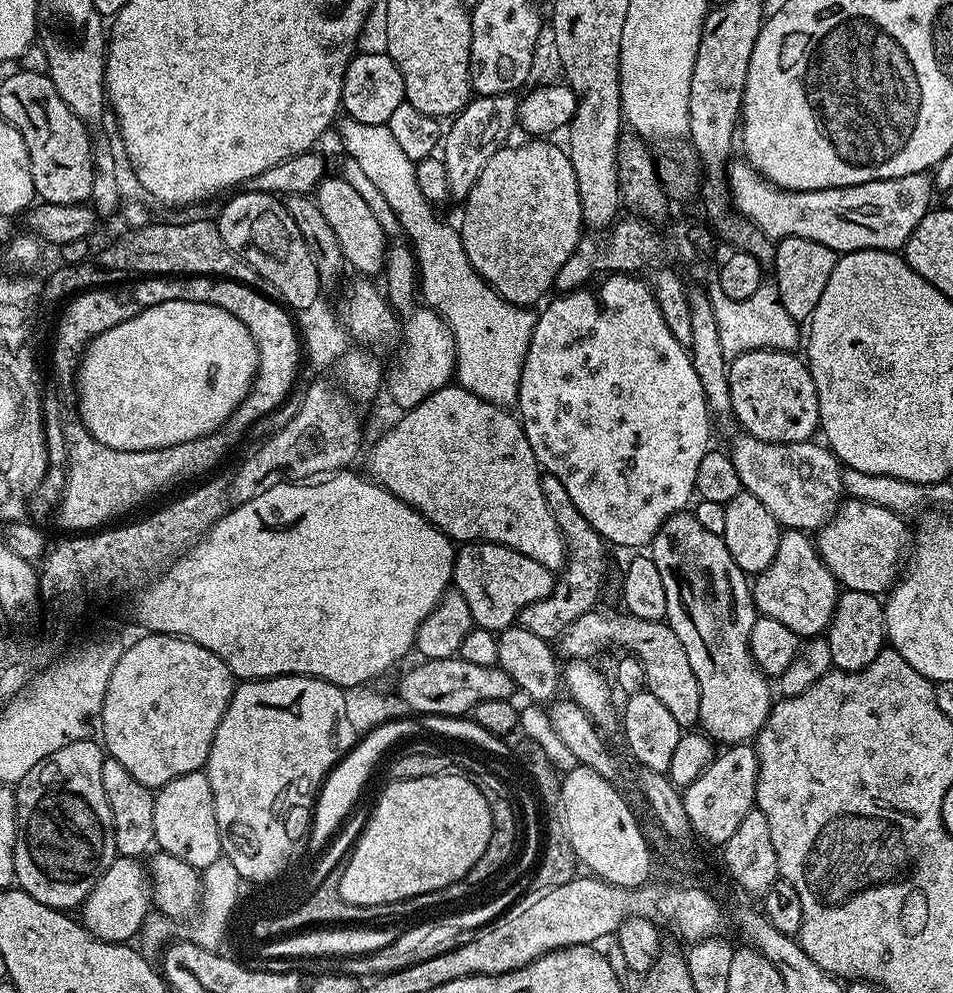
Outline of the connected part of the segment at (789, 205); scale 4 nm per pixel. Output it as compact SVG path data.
M747 162L739 163L729 163L726 169L730 203L735 211L746 217L754 226L758 226L758 230L762 230L762 234L766 234L766 238L773 242L793 236L818 242L837 254L857 252L863 248L880 248L883 252L896 252L903 249L910 234L914 234L918 222L922 222L922 218L933 207L934 185L928 172L906 174L902 178L875 180L845 188L791 192L785 188L777 188L764 177L756 175Z

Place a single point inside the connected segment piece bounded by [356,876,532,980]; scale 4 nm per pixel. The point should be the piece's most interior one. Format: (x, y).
(428, 940)

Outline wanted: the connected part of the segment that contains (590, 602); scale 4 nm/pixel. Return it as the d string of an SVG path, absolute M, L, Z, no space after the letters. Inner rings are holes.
M544 474L540 481L542 494L546 494L546 502L558 522L560 533L564 535L566 563L552 585L552 593L538 602L527 604L520 611L518 624L519 627L530 630L530 634L538 634L538 638L555 642L569 626L582 618L582 614L597 607L596 591L599 590L600 579L604 576L606 541L594 530L594 526L590 526L590 522L586 522L586 518L582 518L582 514L578 514L578 506L570 502L570 494L566 494L566 486L562 486L558 478Z

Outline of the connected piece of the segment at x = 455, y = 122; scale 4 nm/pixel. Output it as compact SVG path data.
M513 94L476 96L469 99L445 129L440 144L440 159L444 164L449 197L462 202L476 185L478 175L486 162L503 147L512 128L516 126L519 99Z

